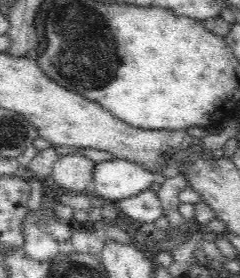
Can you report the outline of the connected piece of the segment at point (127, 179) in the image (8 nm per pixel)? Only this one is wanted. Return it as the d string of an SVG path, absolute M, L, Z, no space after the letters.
M125 159L107 160L95 163L91 193L114 203L139 194L154 183L163 182L161 175L152 174L134 162Z

